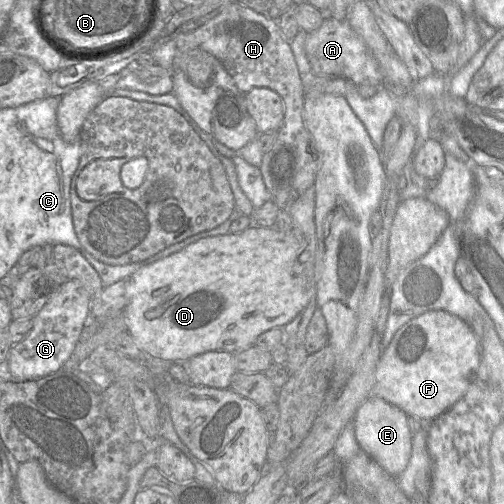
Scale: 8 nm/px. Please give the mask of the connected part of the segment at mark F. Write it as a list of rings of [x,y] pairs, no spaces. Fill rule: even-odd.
[[[428,311],[404,324],[383,350],[375,371],[372,394],[384,399],[424,423],[450,409],[478,378],[481,343],[473,329],[461,318],[446,311]]]

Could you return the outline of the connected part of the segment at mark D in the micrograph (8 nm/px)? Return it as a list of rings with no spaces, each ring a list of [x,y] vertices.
[[[249,226],[245,230],[224,235],[208,236],[190,243],[180,251],[168,255],[150,264],[144,265],[126,280],[127,305],[123,317],[128,333],[144,356],[167,361],[185,361],[210,351],[225,351],[236,354],[254,345],[259,335],[267,330],[283,328],[295,318],[307,303],[307,278],[299,257],[305,247],[301,231],[293,227],[290,231],[279,231],[273,227]]]

